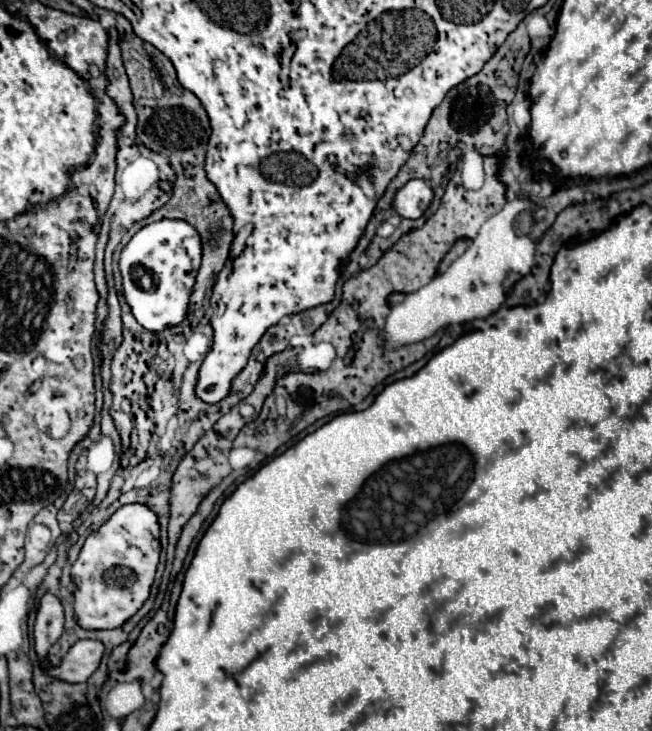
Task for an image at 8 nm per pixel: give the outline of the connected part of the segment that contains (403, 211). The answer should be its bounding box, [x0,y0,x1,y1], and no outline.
[393,179,433,219]

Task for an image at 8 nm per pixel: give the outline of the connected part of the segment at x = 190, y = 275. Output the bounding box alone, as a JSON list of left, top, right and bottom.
[119,219,201,331]

